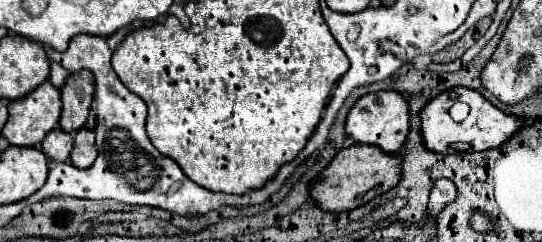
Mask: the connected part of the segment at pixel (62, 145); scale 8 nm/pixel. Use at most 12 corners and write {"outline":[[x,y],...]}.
{"outline":[[55,127],[41,149],[51,161],[69,161],[73,137]]}

